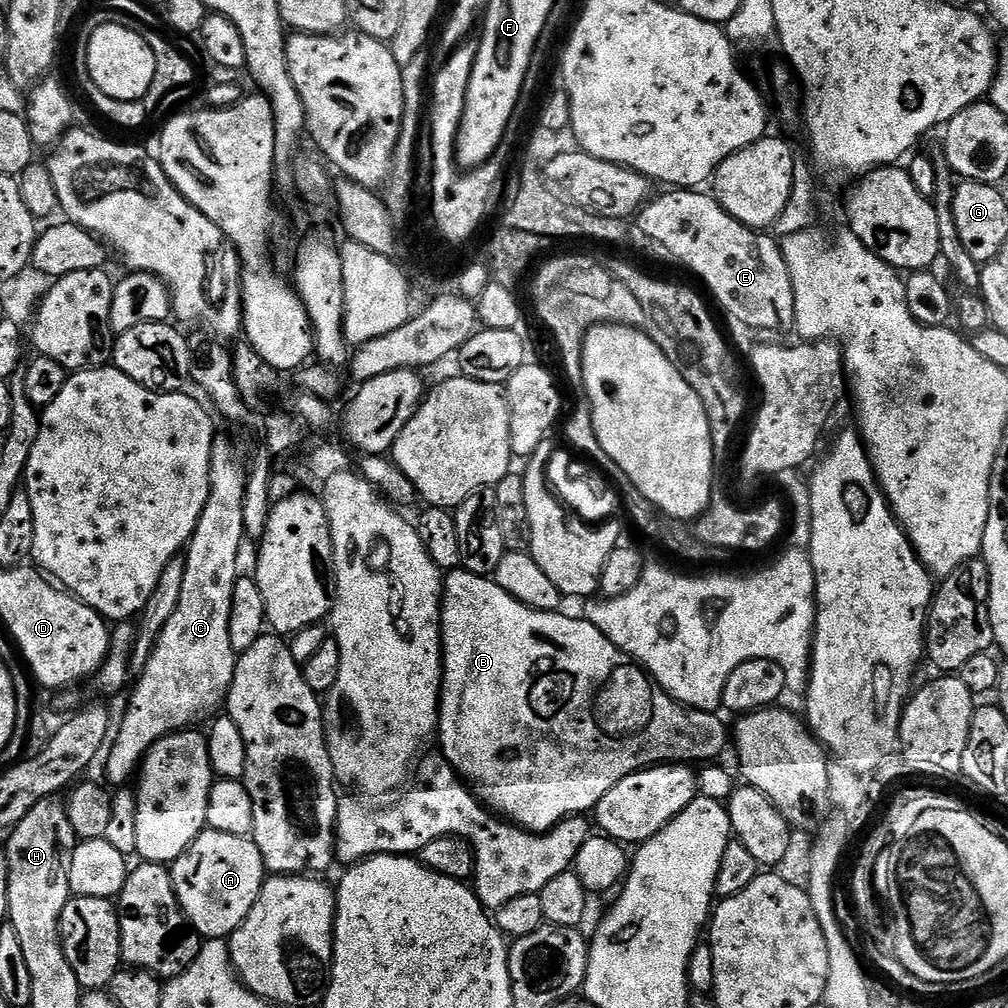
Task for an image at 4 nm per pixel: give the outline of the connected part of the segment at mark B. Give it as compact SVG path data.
M452 570L443 577L444 594L440 597L440 647L444 649L444 678L440 685L440 723L438 725L438 741L440 740L439 751L450 762L450 766L456 771L456 775L468 785L468 789L476 795L476 799L488 809L489 812L503 818L507 823L523 829L525 832L548 832L556 825L568 819L569 816L578 816L588 814L596 807L596 803L603 798L607 792L632 772L638 772L642 768L650 768L658 764L667 764L669 762L693 762L692 760L704 760L700 762L712 762L715 756L720 756L724 752L724 747L729 747L730 732L724 729L724 724L719 720L719 715L709 712L698 712L689 710L683 704L676 703L663 688L657 686L652 677L635 663L630 656L624 655L619 648L615 648L606 638L606 634L602 634L602 630L598 630L587 618L575 620L572 616L560 616L559 611L555 612L539 612L530 606L526 606L522 602L518 602L514 598L510 598L510 594L506 594L506 590L502 590L502 586L496 584L495 579L486 576L476 576L472 572L463 570Z

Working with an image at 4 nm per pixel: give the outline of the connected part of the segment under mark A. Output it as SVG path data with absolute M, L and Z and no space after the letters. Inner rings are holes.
M206 830L170 865L184 917L201 938L223 940L242 926L264 889L266 869L255 840Z

